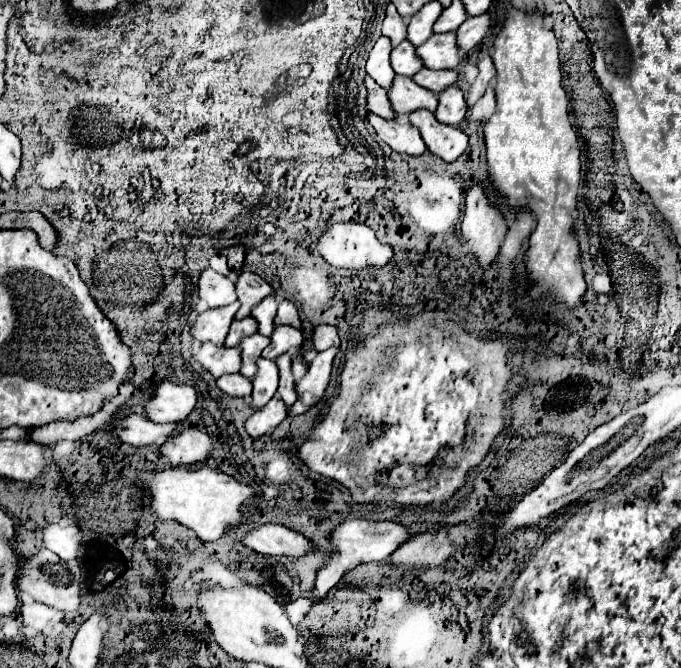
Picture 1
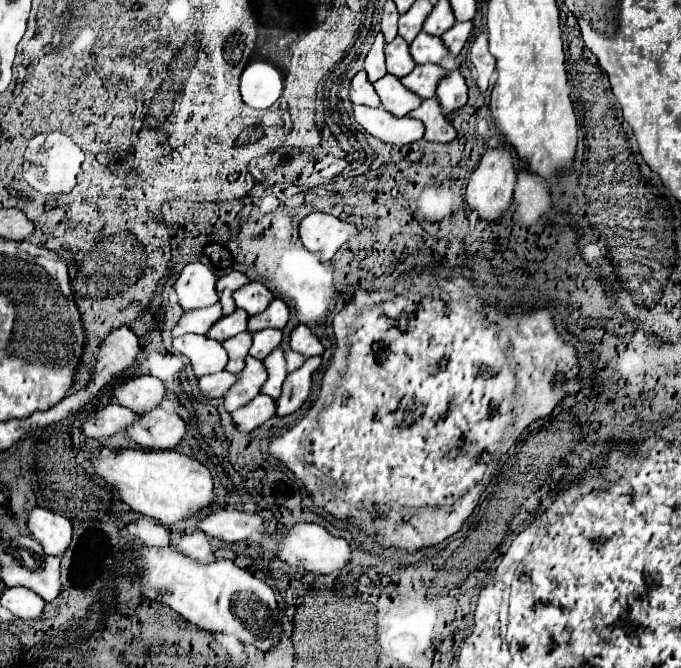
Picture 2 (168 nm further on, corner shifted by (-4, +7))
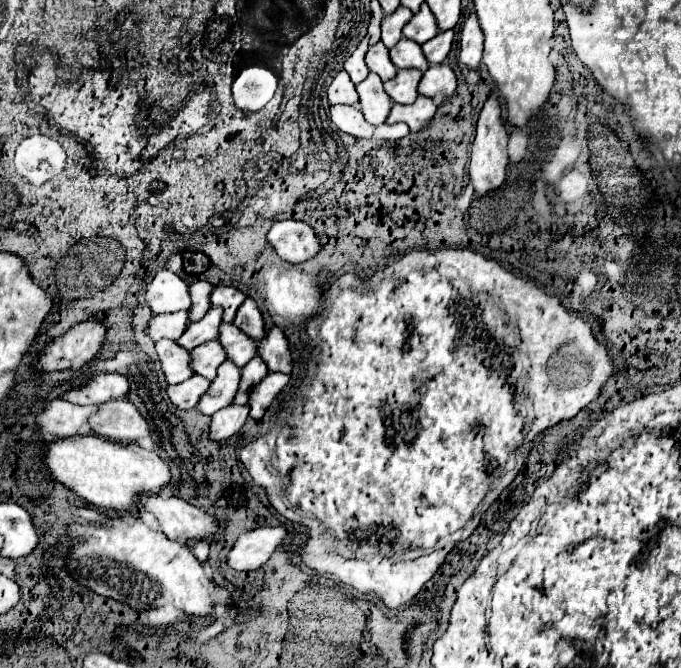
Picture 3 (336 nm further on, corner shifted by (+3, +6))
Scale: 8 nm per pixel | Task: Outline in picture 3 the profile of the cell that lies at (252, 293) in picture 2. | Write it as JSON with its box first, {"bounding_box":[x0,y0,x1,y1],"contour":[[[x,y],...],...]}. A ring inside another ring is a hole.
{"bounding_box":[210,286,246,322],"contour":[[[216,286],[212,290],[212,298],[210,298],[212,306],[220,306],[224,310],[222,322],[234,322],[234,314],[244,300],[246,300],[246,294],[242,294],[234,286]]]}

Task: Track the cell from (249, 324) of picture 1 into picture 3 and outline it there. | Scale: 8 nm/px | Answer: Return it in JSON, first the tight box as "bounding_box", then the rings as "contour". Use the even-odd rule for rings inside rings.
{"bounding_box":[176,306,222,350],"contour":[[[210,306],[208,314],[204,314],[200,322],[192,322],[188,330],[184,330],[184,334],[176,340],[176,344],[184,346],[186,350],[192,350],[208,340],[216,340],[220,322],[222,322],[222,310],[218,306]]]}

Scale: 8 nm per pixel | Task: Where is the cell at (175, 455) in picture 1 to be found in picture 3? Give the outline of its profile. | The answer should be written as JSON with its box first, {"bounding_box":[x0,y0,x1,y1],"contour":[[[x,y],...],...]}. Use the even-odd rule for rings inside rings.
{"bounding_box":[88,398,150,442],"contour":[[[124,398],[104,402],[96,414],[88,418],[92,432],[116,442],[134,442],[150,434],[148,422],[138,414],[136,406]]]}

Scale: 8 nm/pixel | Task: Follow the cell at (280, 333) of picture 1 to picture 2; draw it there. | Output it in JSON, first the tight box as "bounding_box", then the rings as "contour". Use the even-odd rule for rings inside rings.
{"bounding_box":[249,329,283,359],"contour":[[[263,329],[253,333],[253,345],[249,355],[257,357],[257,359],[265,359],[275,347],[279,347],[283,339],[283,331],[281,329]]]}

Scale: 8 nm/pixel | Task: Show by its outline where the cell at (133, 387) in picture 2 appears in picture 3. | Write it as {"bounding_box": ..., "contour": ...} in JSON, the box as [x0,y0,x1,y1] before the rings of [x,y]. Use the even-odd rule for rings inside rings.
{"bounding_box":[60,374,130,404],"contour":[[[96,374],[88,382],[68,392],[62,392],[60,398],[72,404],[104,404],[114,398],[124,398],[130,390],[130,380],[120,374]]]}

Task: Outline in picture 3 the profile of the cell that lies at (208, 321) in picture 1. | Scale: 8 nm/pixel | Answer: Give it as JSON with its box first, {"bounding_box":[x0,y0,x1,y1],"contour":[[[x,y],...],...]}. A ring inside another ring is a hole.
{"bounding_box":[146,312,188,342],"contour":[[[174,312],[174,314],[156,314],[146,326],[148,336],[156,342],[160,338],[176,340],[188,326],[188,312]]]}

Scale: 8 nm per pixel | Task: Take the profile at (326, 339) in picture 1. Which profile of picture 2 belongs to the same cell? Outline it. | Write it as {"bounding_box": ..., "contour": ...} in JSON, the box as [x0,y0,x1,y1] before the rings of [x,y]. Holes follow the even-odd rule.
{"bounding_box":[289,325,325,357],"contour":[[[299,325],[293,333],[291,333],[291,341],[289,341],[293,351],[303,353],[305,357],[311,355],[321,355],[325,351],[323,343],[319,341],[319,337],[307,327],[307,325]]]}

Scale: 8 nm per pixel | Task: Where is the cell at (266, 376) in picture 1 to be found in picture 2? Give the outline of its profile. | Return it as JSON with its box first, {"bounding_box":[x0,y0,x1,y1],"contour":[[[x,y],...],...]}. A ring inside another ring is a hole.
{"bounding_box":[225,355,267,411],"contour":[[[247,355],[247,365],[239,373],[239,381],[225,393],[225,409],[235,411],[247,401],[253,401],[263,387],[263,381],[267,381],[267,369],[263,369],[263,361]]]}

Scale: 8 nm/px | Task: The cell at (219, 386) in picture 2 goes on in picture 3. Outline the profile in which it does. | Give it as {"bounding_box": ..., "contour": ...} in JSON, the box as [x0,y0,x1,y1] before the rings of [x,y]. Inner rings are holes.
{"bounding_box":[166,376,210,410],"contour":[[[194,376],[194,378],[184,380],[182,384],[168,386],[166,394],[178,410],[192,410],[196,406],[196,402],[200,400],[200,396],[208,390],[208,386],[210,386],[210,380]]]}

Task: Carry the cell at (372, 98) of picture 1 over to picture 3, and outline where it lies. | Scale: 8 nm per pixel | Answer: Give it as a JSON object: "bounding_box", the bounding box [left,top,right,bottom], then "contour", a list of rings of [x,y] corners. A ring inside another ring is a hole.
{"bounding_box":[328,70,358,104],"contour":[[[344,70],[338,72],[332,84],[328,86],[328,102],[330,104],[356,104],[358,102],[356,86],[352,84],[352,80],[348,78]]]}

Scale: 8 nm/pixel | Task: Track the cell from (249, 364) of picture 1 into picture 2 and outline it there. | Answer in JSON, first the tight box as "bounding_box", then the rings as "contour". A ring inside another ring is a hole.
{"bounding_box":[221,331,251,373],"contour":[[[243,331],[243,333],[223,341],[221,345],[229,353],[229,363],[227,363],[225,369],[231,371],[231,373],[241,373],[243,371],[243,361],[247,357],[249,349],[251,349],[251,331]]]}

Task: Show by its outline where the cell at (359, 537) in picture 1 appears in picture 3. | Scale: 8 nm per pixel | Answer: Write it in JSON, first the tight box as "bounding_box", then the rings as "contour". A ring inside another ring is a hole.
{"bounding_box":[226,526,288,572],"contour":[[[260,526],[248,530],[236,538],[234,546],[226,556],[226,564],[236,572],[256,570],[272,556],[274,548],[278,548],[282,540],[286,540],[286,536],[288,532],[280,526]]]}

